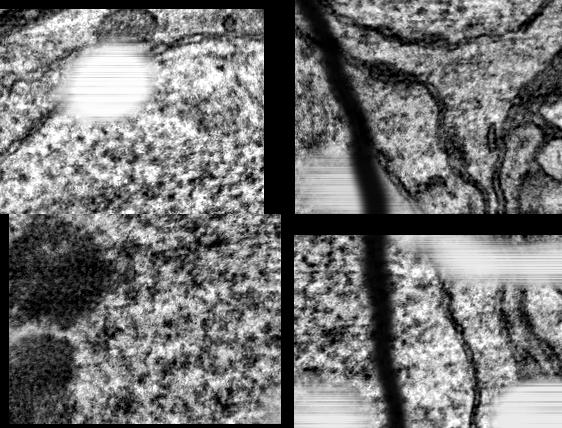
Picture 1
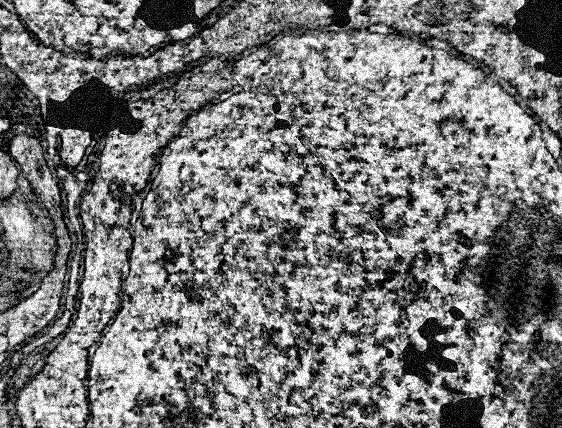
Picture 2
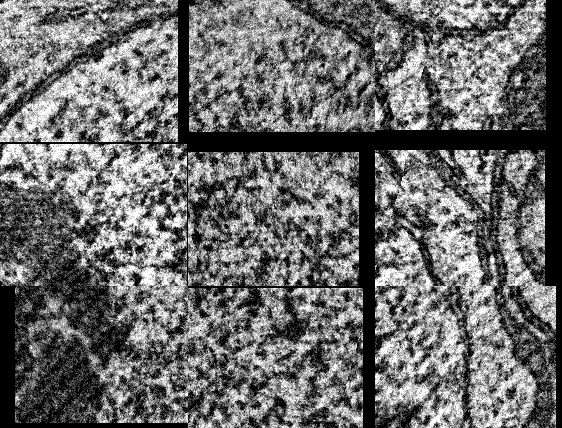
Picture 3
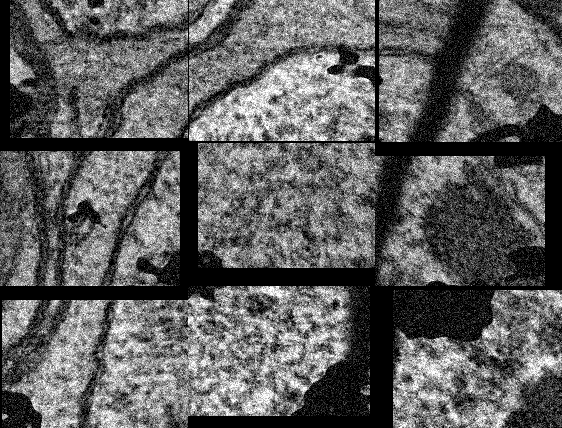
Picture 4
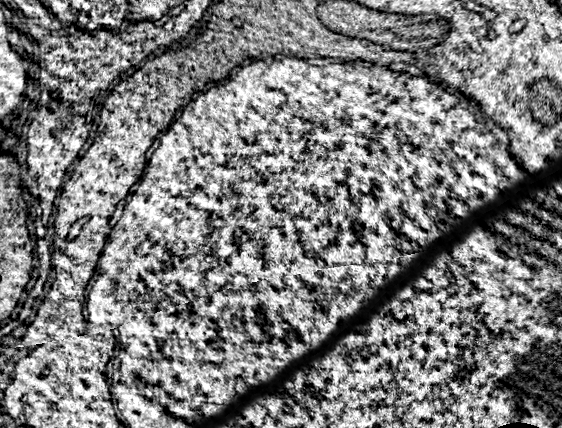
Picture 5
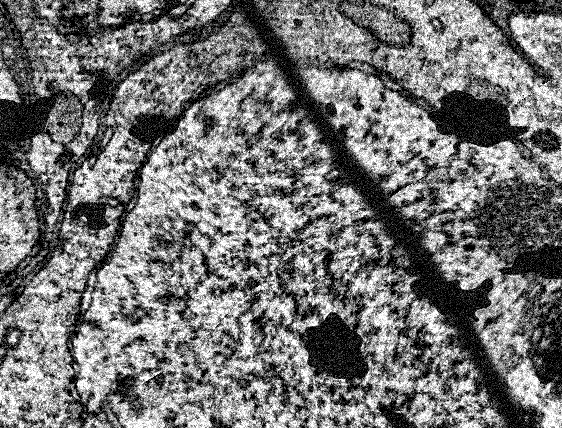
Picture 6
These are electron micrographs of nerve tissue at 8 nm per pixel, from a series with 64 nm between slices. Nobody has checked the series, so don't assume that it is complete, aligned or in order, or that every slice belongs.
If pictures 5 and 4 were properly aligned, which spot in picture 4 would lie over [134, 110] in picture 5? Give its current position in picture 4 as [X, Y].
[154, 107]

